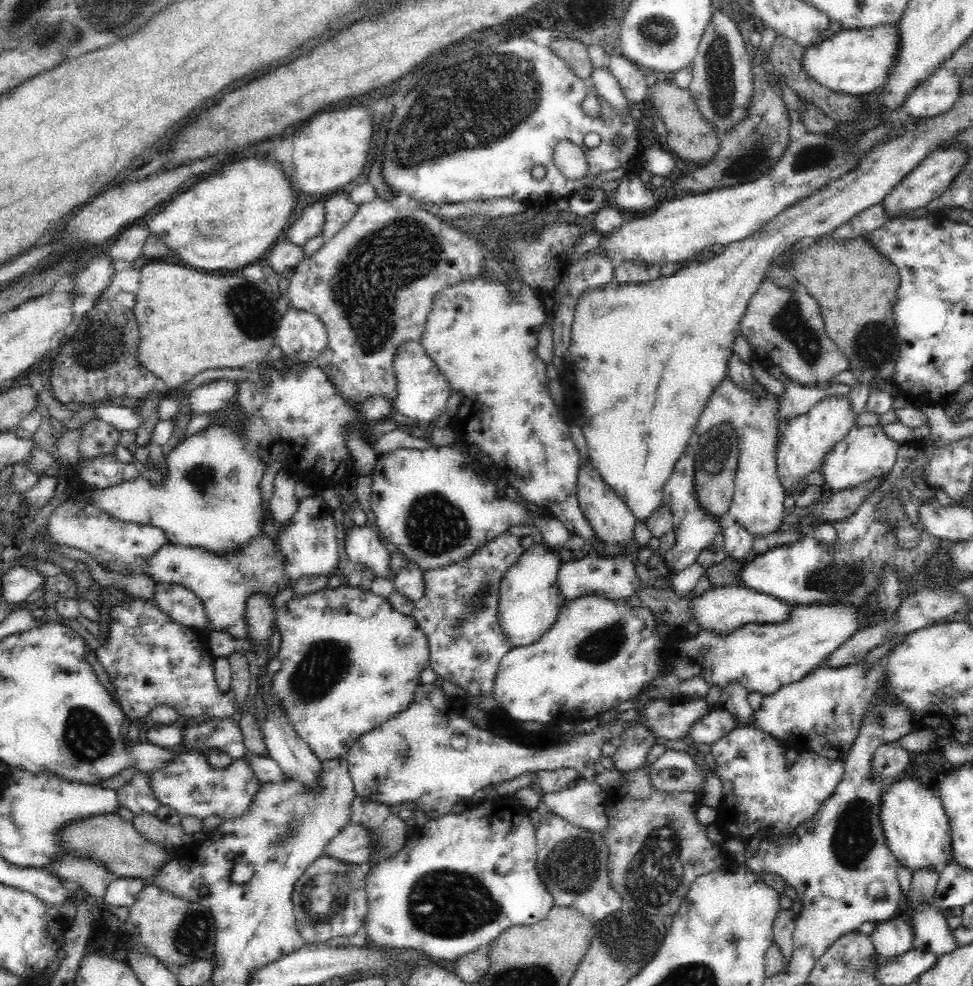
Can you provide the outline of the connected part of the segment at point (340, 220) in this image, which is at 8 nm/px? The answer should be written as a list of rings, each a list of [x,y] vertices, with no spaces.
[[[338,194],[324,204],[325,219],[322,226],[324,241],[330,240],[350,222],[359,206],[352,203],[346,194]]]

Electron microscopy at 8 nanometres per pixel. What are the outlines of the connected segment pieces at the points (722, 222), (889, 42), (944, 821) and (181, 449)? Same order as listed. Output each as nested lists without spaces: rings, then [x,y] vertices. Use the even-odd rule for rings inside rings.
[[[806,133],[800,140],[790,141],[788,150],[778,163],[764,173],[762,178],[747,184],[715,189],[706,194],[670,196],[643,217],[625,221],[617,230],[605,236],[599,245],[606,256],[618,266],[622,260],[634,264],[659,264],[680,262],[686,268],[692,260],[710,254],[715,244],[726,247],[749,238],[770,223],[780,212],[818,194],[832,180],[854,172],[856,162],[850,160],[846,144],[823,134]]]
[[[897,25],[874,26],[874,28],[846,29],[834,33],[831,38],[821,40],[818,45],[805,48],[805,71],[818,84],[841,92],[844,95],[869,95],[885,87],[885,80],[889,78],[889,70],[901,48],[901,35]]]
[[[902,774],[885,786],[880,799],[880,822],[884,838],[899,864],[916,872],[920,868],[936,868],[951,862],[949,820],[941,798],[936,794],[935,785]]]
[[[206,427],[201,431],[198,431],[184,439],[180,444],[178,444],[174,449],[172,449],[165,457],[166,462],[163,466],[168,466],[168,472],[164,469],[157,474],[149,474],[145,472],[136,479],[130,479],[129,482],[120,483],[116,486],[107,489],[92,489],[91,503],[95,504],[96,507],[102,509],[104,512],[111,514],[114,518],[124,522],[138,523],[144,525],[156,525],[161,528],[166,535],[170,544],[184,544],[184,545],[197,545],[198,548],[209,549],[209,552],[224,553],[224,552],[234,552],[235,549],[242,548],[242,544],[246,544],[248,540],[252,540],[254,536],[260,536],[262,534],[262,526],[266,520],[273,518],[270,510],[266,510],[264,515],[264,510],[262,509],[262,496],[260,495],[260,480],[264,478],[268,466],[266,463],[255,459],[254,456],[250,455],[250,452],[246,451],[244,448],[244,443],[239,439],[238,435],[234,434],[232,428],[226,427]]]

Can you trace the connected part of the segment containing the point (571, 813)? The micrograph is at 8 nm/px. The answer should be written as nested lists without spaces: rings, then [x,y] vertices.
[[[582,778],[576,787],[557,793],[543,793],[540,799],[550,812],[556,812],[570,824],[590,833],[600,833],[608,826],[605,796],[606,791],[600,785]]]

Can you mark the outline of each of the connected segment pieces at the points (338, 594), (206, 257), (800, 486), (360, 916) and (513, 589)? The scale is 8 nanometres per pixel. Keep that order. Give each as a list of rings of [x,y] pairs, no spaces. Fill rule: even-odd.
[[[340,585],[338,588],[324,587],[321,590],[306,595],[297,595],[292,597],[286,604],[277,609],[275,625],[282,637],[280,652],[277,659],[282,663],[279,672],[273,674],[273,684],[271,685],[270,695],[277,701],[279,708],[283,710],[284,716],[292,724],[298,736],[308,744],[314,756],[321,762],[326,760],[336,760],[336,758],[346,758],[348,750],[354,746],[354,742],[374,730],[378,725],[387,722],[391,717],[408,709],[408,706],[414,702],[416,689],[421,685],[420,676],[424,668],[429,667],[430,646],[426,639],[425,632],[418,626],[416,620],[411,615],[398,612],[392,608],[392,605],[381,596],[374,594],[371,589],[362,590],[359,587],[350,587],[349,585]]]
[[[248,158],[244,162],[226,166],[206,182],[200,182],[176,195],[162,211],[150,216],[146,224],[152,236],[160,238],[174,254],[180,256],[182,264],[202,270],[240,270],[265,260],[264,252],[274,246],[288,224],[288,216],[296,204],[294,192],[292,182],[286,178],[278,162],[270,158],[264,158],[264,162],[254,162]]]
[[[824,398],[808,414],[789,420],[782,432],[776,456],[779,481],[789,494],[798,494],[805,488],[806,476],[822,468],[822,460],[826,458],[826,454],[847,436],[846,432],[850,432],[856,420],[857,415],[853,413],[851,402],[846,398]]]
[[[328,855],[319,856],[294,885],[291,901],[295,922],[306,944],[325,943],[336,936],[350,936],[365,924],[367,870],[359,864],[342,863]]]
[[[534,543],[525,550],[525,554],[517,560],[517,563],[505,572],[504,579],[501,580],[501,596],[498,601],[497,619],[502,632],[505,633],[506,639],[511,645],[511,649],[531,646],[541,640],[544,633],[554,626],[560,608],[566,606],[567,600],[558,594],[558,568],[561,564],[557,551],[550,549],[543,543]]]

